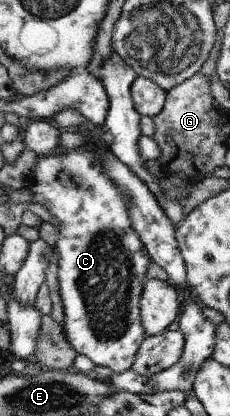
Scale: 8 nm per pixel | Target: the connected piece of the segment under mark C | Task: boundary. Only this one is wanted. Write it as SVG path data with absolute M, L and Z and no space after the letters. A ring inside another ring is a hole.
M35 120L34 122L31 122L25 130L23 130L23 135L20 139L24 142L24 146L33 150L33 152L35 152L39 157L36 166L27 177L28 185L26 187L29 187L35 193L35 203L45 206L45 208L47 208L47 210L49 210L49 212L53 214L59 222L61 222L60 226L55 225L56 228L59 229L59 240L55 249L58 250L59 255L58 291L60 292L59 296L61 297L64 308L65 320L62 326L64 327L66 339L69 341L72 348L76 350L77 354L87 356L87 358L92 360L97 366L107 366L107 368L114 370L115 373L122 373L132 368L135 355L137 354L141 343L148 336L143 328L140 315L140 296L143 290L144 280L146 279L145 274L147 274L149 266L148 258L145 257L147 252L144 250L143 243L139 240L137 233L131 228L127 210L129 200L126 198L126 195L122 190L119 187L116 187L115 184L109 180L109 177L102 171L102 167L98 161L98 152L100 150L83 150L83 152L79 152L79 150L75 149L73 152L69 152L68 154L57 154L55 150L59 148L59 136L62 131L63 130L59 128L59 126L46 120Z

